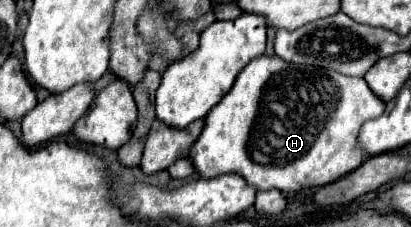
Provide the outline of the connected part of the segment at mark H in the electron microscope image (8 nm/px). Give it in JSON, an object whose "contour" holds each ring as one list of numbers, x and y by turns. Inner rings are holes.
{"contour":[[262,54,238,74,232,90,208,112,190,158,202,178,240,174,256,190,276,188,290,194,324,186,362,164,356,136,364,122,382,112,384,102,372,96,362,78]]}

